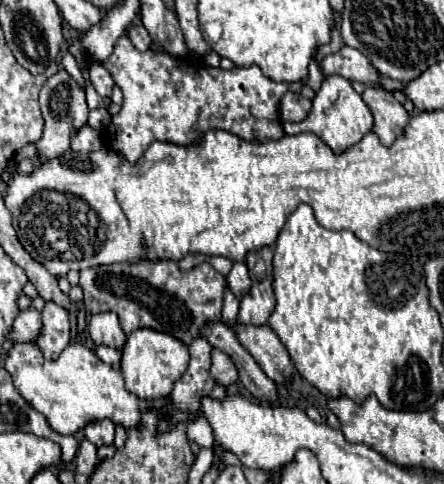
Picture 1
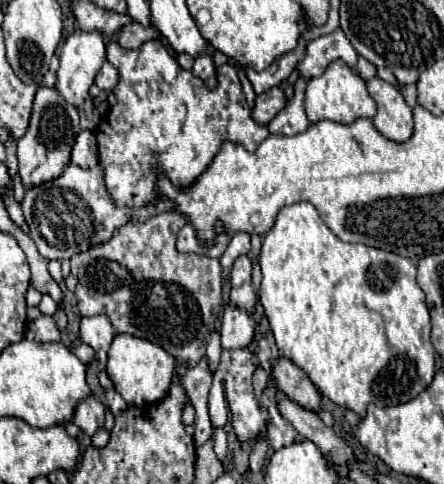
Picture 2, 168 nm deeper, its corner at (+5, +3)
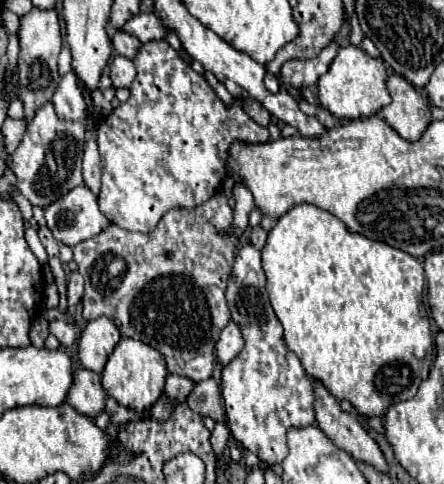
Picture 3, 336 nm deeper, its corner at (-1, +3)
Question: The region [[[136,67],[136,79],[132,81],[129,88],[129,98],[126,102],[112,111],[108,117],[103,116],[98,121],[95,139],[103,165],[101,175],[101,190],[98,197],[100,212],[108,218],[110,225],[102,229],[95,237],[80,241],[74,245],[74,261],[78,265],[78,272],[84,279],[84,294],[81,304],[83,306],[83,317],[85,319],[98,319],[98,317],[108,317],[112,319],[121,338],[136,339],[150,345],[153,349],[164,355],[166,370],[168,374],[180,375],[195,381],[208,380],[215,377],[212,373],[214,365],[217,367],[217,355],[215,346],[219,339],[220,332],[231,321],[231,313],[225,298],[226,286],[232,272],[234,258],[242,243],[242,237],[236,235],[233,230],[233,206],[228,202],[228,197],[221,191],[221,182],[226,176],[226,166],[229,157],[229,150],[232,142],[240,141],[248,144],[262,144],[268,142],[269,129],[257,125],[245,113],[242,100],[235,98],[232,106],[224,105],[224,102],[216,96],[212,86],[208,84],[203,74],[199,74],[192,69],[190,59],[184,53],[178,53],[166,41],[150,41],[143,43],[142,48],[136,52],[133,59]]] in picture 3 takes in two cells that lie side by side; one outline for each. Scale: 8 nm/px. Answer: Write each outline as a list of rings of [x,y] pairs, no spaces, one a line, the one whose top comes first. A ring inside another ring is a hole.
[[[150,41],[149,43],[143,43],[142,48],[136,52],[133,63],[136,67],[137,74],[136,79],[130,84],[129,98],[127,98],[126,102],[122,102],[117,109],[114,109],[112,114],[108,117],[101,117],[101,120],[99,120],[97,124],[95,139],[103,165],[101,190],[97,197],[100,212],[108,218],[110,223],[119,225],[121,228],[132,232],[151,233],[168,209],[180,207],[193,209],[198,207],[198,205],[203,205],[204,202],[211,199],[216,192],[221,191],[221,182],[224,182],[226,176],[227,160],[232,142],[240,141],[248,144],[266,143],[269,138],[269,129],[257,125],[257,123],[245,113],[242,100],[235,98],[232,106],[224,105],[224,102],[216,96],[216,92],[212,90],[212,86],[208,84],[203,74],[199,74],[192,69],[190,66],[190,59],[188,59],[184,53],[178,53],[178,51],[170,47],[166,41]]]
[[[223,191],[216,192],[203,205],[198,205],[198,207],[193,209],[184,207],[168,209],[151,233],[132,232],[121,228],[119,225],[110,223],[98,235],[80,241],[80,244],[74,245],[73,248],[73,259],[78,265],[78,272],[80,272],[80,275],[84,279],[84,294],[81,300],[83,317],[91,320],[98,319],[98,317],[102,316],[112,319],[114,324],[116,324],[116,328],[118,328],[121,338],[136,339],[137,341],[142,340],[142,343],[145,343],[145,345],[150,345],[150,347],[162,353],[166,361],[168,374],[186,377],[187,379],[191,379],[191,381],[195,381],[195,384],[211,379],[215,377],[215,374],[212,373],[214,365],[217,367],[217,355],[215,355],[216,343],[222,329],[231,321],[231,313],[228,309],[225,292],[230,273],[232,272],[232,265],[237,248],[239,248],[242,241],[242,237],[236,235],[236,232],[233,230],[233,206],[229,204],[228,197],[224,196]]]

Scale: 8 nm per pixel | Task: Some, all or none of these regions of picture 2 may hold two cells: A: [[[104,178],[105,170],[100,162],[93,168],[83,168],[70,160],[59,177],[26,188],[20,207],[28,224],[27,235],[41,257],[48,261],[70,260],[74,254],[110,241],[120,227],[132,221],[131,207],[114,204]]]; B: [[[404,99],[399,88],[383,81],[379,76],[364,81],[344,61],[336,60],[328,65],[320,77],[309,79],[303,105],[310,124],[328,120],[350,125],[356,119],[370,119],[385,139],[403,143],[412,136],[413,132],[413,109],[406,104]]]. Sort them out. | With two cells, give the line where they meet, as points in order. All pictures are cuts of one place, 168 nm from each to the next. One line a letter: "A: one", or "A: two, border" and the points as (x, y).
A: one
B: two, border (365, 81), (367, 92), (376, 106), (372, 120)

